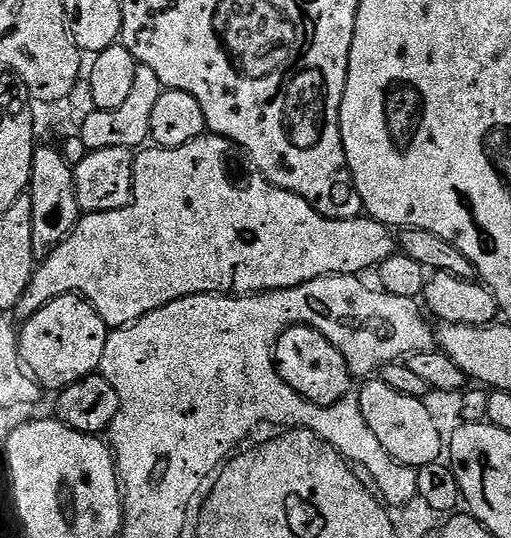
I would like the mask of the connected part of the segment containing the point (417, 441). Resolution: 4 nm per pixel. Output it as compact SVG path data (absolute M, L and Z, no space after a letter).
M381 378L368 379L363 385L357 403L365 418L365 426L373 430L377 442L389 450L394 460L418 470L427 464L436 463L442 457L439 456L442 452L444 455L445 436L439 433L434 414L423 405L424 401L420 397L401 394Z

